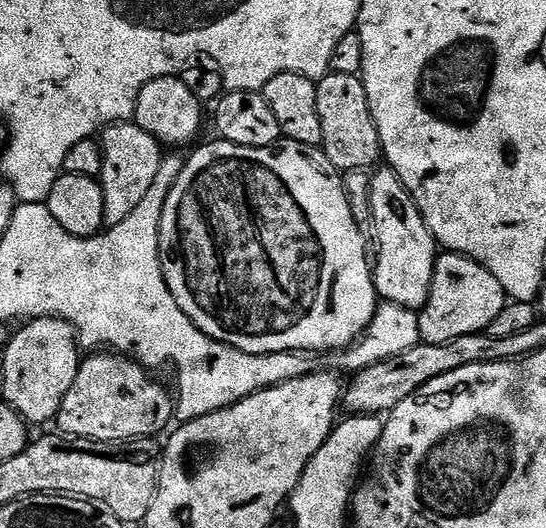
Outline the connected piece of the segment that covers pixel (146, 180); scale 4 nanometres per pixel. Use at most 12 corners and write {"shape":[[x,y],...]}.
{"shape":[[135,121],[111,123],[104,149],[104,221],[126,221],[165,152]]}

